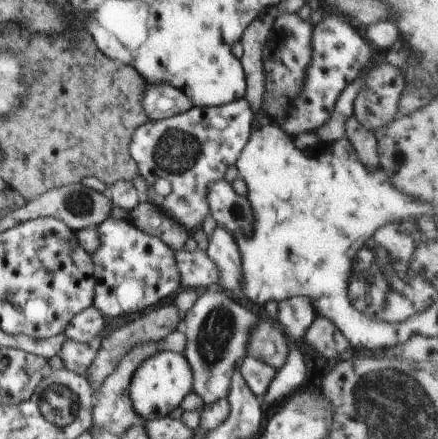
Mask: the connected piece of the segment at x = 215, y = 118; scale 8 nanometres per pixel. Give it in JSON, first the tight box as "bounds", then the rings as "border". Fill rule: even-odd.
{"bounds":[129,98,255,237],"border":[[[246,98],[236,100],[219,108],[194,106],[188,111],[176,114],[161,120],[148,120],[134,133],[129,145],[132,159],[137,163],[139,174],[147,183],[147,192],[144,199],[157,206],[168,217],[179,223],[189,237],[194,237],[202,231],[204,217],[211,214],[209,206],[209,186],[225,179],[225,173],[229,167],[235,166],[242,150],[250,139],[254,128],[255,119],[250,103]],[[157,179],[166,179],[172,185],[172,192],[168,196],[162,196],[154,190]]]}

